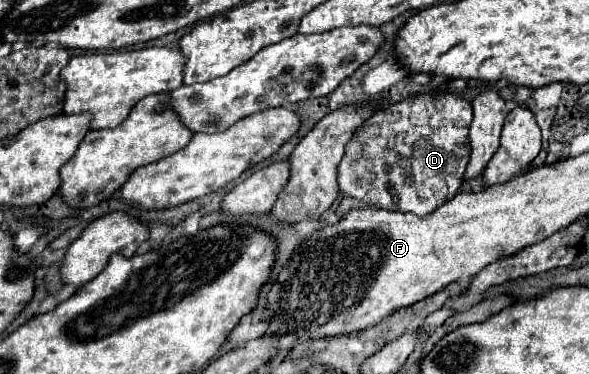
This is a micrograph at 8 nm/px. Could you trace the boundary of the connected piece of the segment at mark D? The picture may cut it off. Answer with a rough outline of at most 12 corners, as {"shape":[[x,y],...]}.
{"shape":[[410,95],[366,119],[344,195],[428,215],[468,165],[472,105]]}

